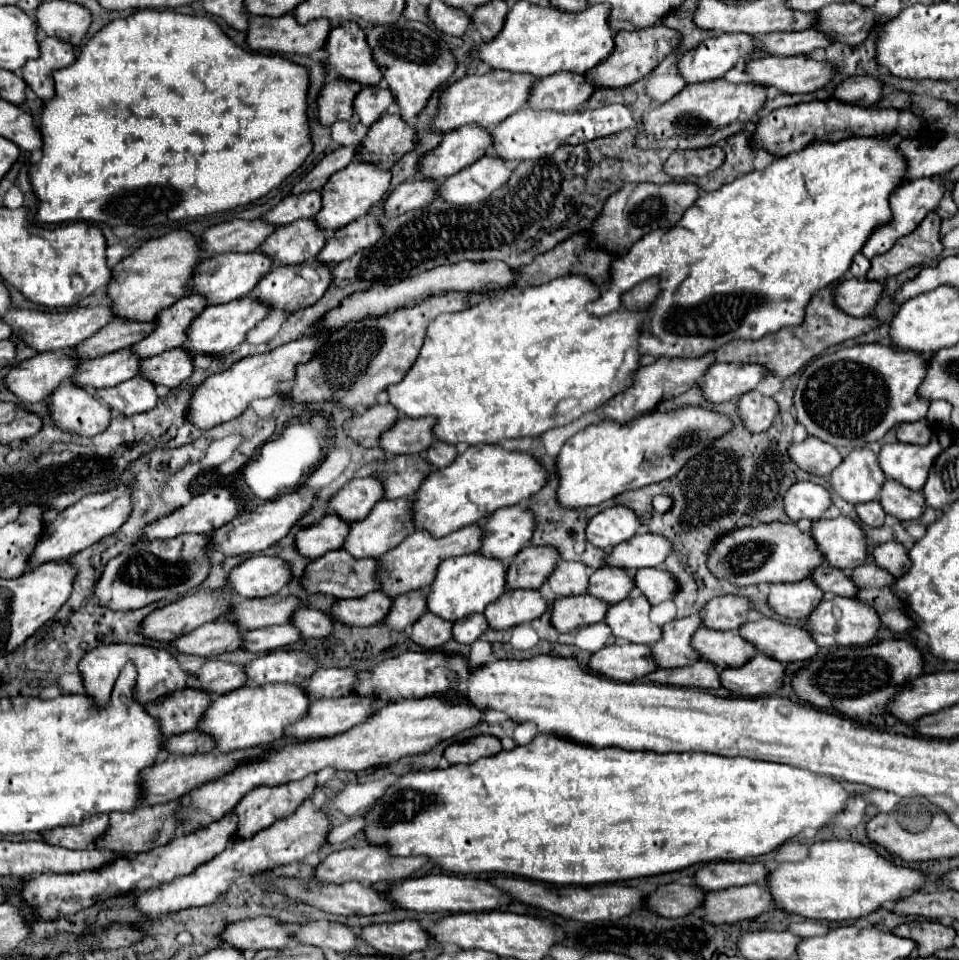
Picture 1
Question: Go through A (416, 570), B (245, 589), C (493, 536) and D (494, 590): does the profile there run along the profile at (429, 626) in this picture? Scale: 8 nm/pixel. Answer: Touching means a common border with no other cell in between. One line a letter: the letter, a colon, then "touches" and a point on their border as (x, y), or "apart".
A: apart
B: apart
C: apart
D: touches (440, 616)

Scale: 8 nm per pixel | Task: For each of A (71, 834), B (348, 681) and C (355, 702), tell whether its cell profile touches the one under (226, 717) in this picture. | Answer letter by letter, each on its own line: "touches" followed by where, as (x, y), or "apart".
A: apart
B: touches (307, 693)
C: touches (298, 720)

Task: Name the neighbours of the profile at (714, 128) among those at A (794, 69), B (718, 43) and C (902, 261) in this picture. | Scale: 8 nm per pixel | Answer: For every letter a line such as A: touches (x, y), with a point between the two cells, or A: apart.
A: touches (758, 84)
B: touches (705, 80)
C: apart

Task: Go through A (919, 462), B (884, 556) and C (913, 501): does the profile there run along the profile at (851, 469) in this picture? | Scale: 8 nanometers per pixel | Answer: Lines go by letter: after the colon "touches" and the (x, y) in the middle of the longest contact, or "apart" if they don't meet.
A: touches (881, 468)
B: apart
C: touches (880, 489)

